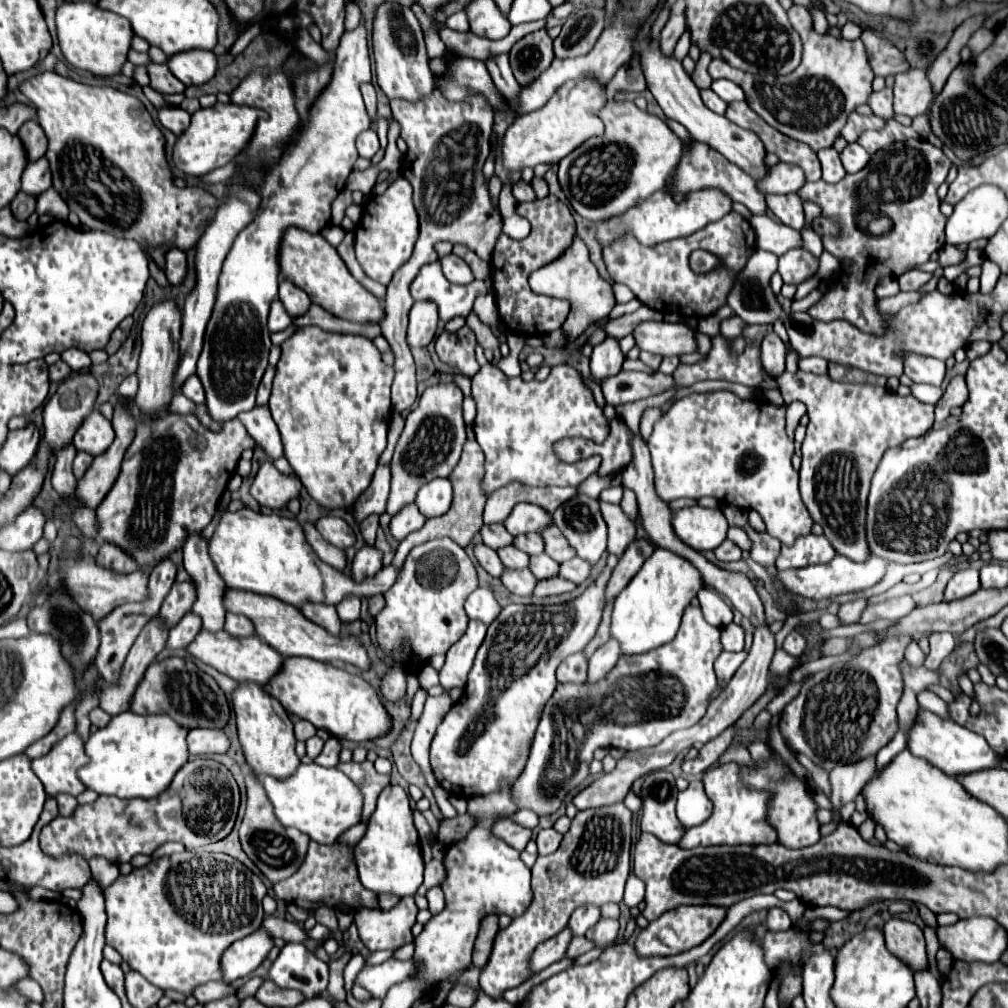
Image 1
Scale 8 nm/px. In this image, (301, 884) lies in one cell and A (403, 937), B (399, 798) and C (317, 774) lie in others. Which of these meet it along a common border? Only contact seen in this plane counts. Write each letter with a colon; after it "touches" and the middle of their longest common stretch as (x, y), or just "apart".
A: touches (368, 908)
B: touches (359, 877)
C: touches (322, 843)

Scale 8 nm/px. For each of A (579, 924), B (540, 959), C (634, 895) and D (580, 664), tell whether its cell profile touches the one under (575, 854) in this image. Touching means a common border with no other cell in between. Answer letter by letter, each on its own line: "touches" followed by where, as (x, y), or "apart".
A: touches (578, 906)
B: touches (540, 944)
C: touches (625, 885)
D: apart

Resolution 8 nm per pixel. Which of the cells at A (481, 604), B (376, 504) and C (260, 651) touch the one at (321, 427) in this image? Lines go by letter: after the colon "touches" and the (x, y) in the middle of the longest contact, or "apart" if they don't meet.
A: apart
B: touches (367, 487)
C: apart

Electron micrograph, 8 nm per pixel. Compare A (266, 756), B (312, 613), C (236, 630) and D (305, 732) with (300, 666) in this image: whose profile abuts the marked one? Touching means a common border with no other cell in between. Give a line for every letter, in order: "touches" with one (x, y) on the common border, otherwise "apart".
A: touches (276, 699)
B: apart
C: apart
D: touches (310, 722)

